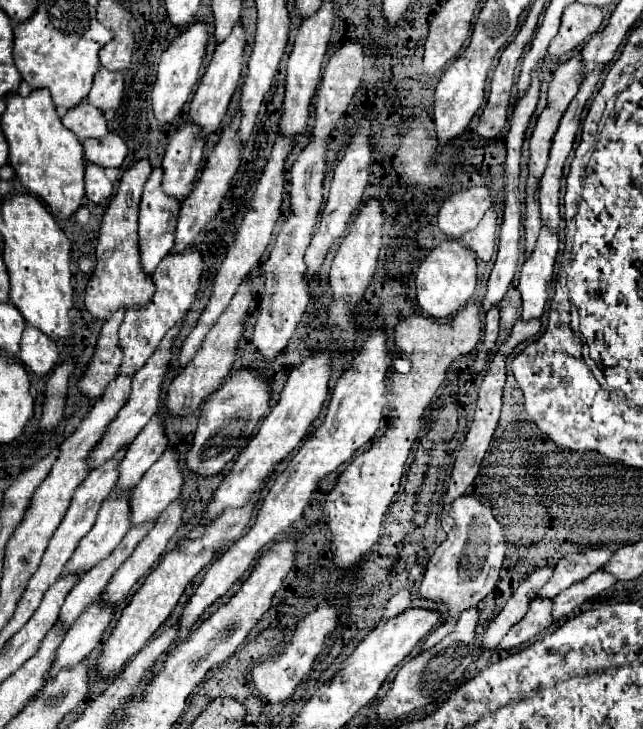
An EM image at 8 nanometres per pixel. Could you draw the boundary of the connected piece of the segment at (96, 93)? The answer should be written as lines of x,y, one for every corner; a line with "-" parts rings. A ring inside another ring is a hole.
98,68
92,90
88,94
88,102
102,112
116,110
120,106
120,100
124,96
124,74
122,72
110,72
108,68

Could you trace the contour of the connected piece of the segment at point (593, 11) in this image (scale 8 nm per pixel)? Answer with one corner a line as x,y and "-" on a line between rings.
578,2
566,6
562,14
562,24
554,40
548,44
550,56
562,56
570,50
582,46
592,34
596,34
602,26
604,14
600,8
582,6

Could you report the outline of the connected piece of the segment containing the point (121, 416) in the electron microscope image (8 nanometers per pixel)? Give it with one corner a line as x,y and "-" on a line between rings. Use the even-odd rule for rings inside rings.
180,320
168,334
166,338
160,342
160,346
156,348
156,352
148,358
148,362
134,374
132,378
132,390
130,390
130,398
126,400
124,408
118,412
118,416
106,426
106,432
102,434
102,440
98,440
96,450
90,454
90,470
100,468
100,464
104,464
106,460
110,460
116,452
120,452
122,448
126,448
134,436
138,436
138,432
150,422
150,418
158,412
158,400
160,400
160,386
164,376
168,374
168,362
170,362
170,354
172,354
172,346
174,346
174,336
180,332
184,320

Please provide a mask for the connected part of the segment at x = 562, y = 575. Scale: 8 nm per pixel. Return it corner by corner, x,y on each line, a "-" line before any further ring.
600,546
560,558
554,568
554,576
538,590
538,598
554,598
562,590
600,570
602,564
606,564
606,560
610,560
612,554
614,552
610,548

